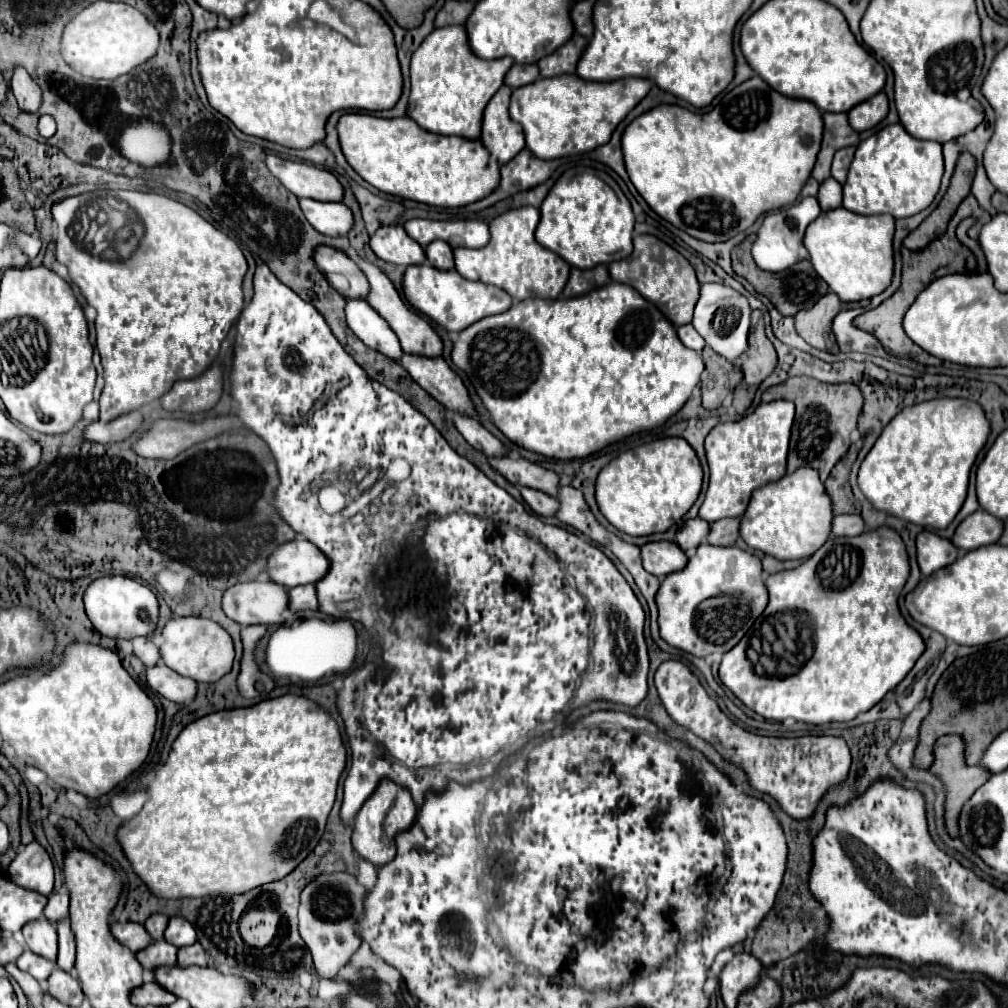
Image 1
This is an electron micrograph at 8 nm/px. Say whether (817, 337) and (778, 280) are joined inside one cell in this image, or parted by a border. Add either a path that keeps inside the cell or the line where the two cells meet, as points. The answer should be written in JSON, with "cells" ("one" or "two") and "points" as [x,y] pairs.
{"cells":"two","points":[[794,316],[799,311],[811,309],[821,297],[824,297],[829,292]]}

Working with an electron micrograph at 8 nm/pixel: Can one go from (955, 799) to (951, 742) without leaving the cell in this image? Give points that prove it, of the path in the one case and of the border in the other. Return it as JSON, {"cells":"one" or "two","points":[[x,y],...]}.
{"cells":"one","points":[[956,771]]}

